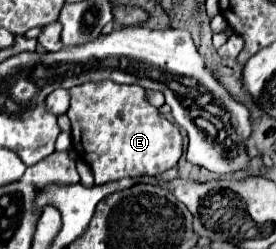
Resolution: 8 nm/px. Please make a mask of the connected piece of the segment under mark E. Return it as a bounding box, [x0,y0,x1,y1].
[68,79,182,185]

